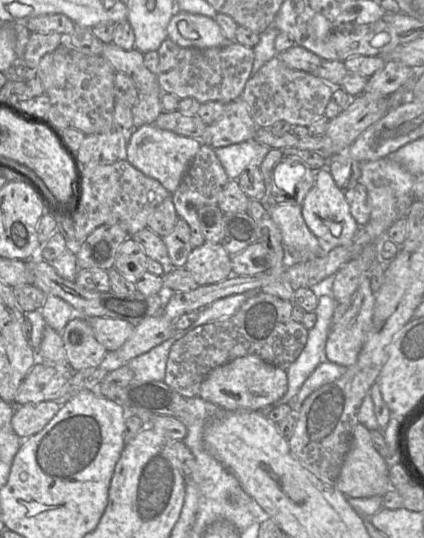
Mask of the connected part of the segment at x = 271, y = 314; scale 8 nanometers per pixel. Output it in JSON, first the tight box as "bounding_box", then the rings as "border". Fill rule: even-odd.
{"bounding_box":[164,291,309,397],"border":[[[261,291],[247,299],[235,314],[195,328],[171,346],[164,382],[184,397],[195,397],[212,370],[251,354],[286,370],[302,352],[309,331],[292,318],[292,308],[292,301]]]}

